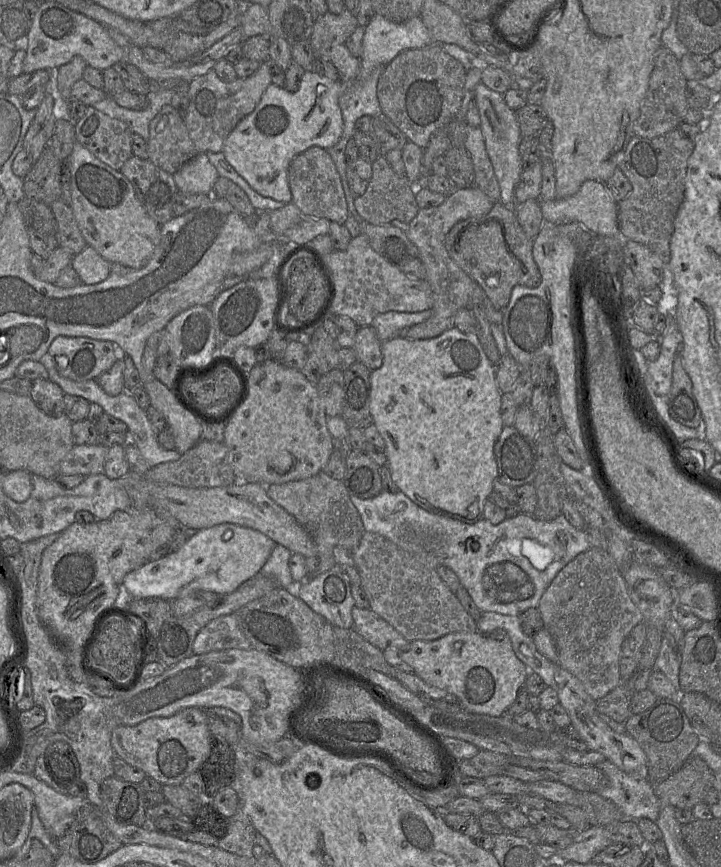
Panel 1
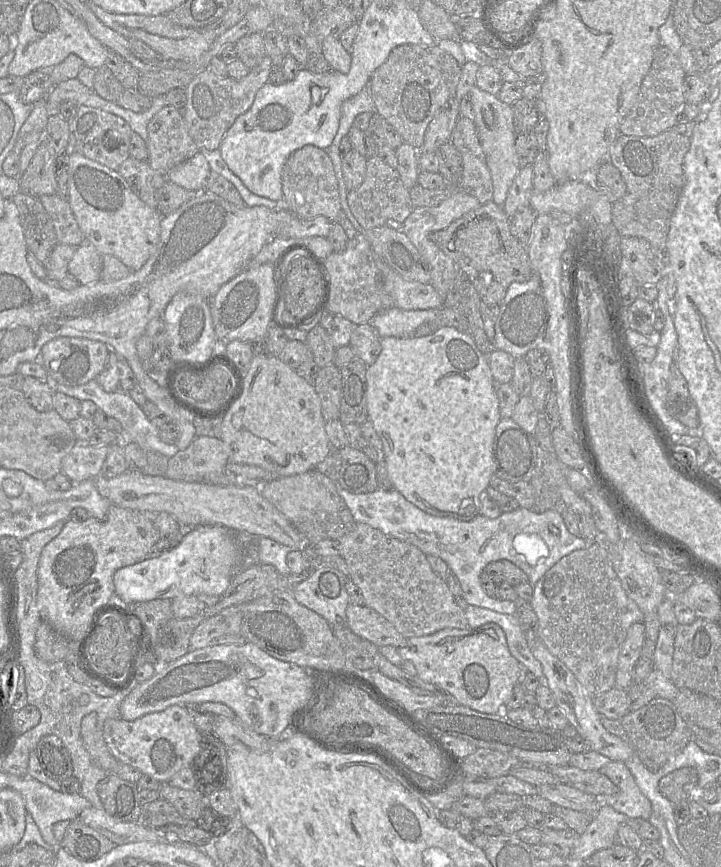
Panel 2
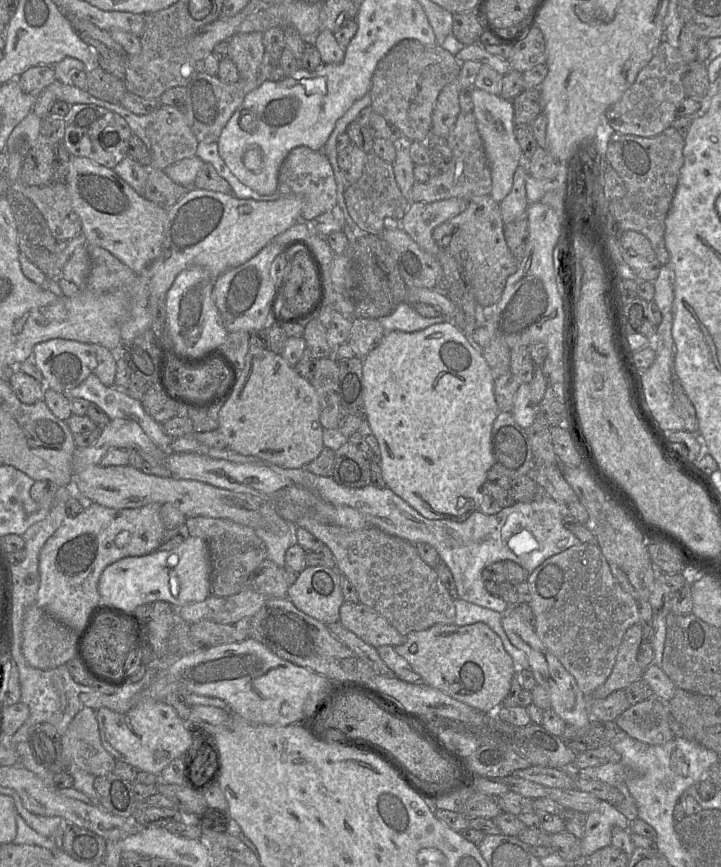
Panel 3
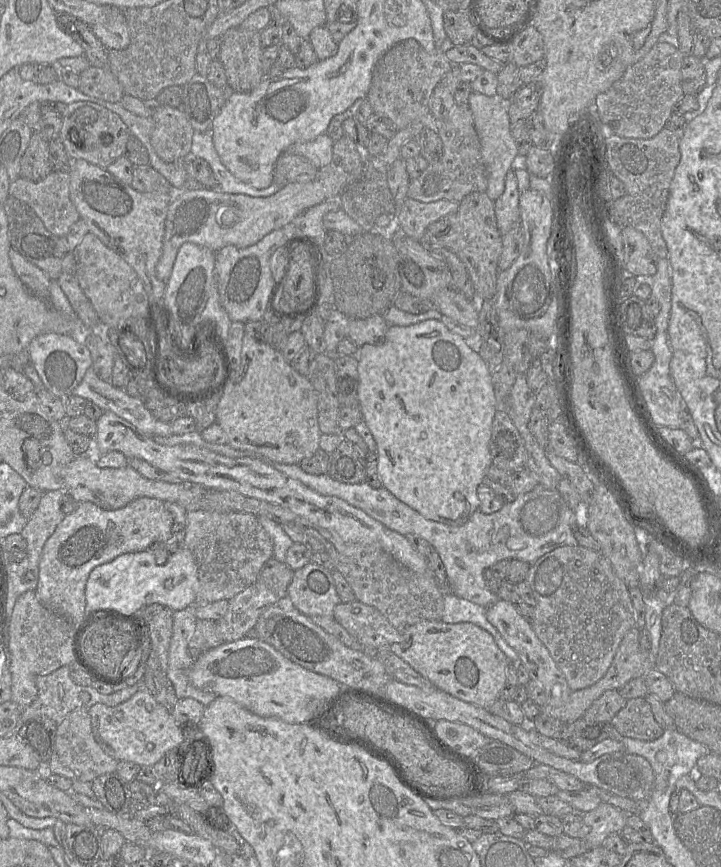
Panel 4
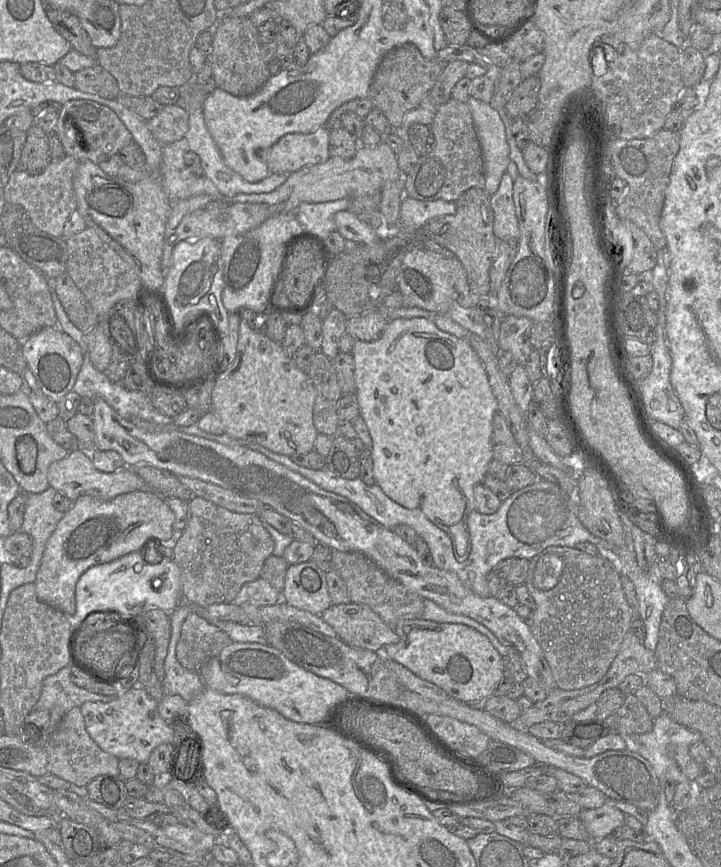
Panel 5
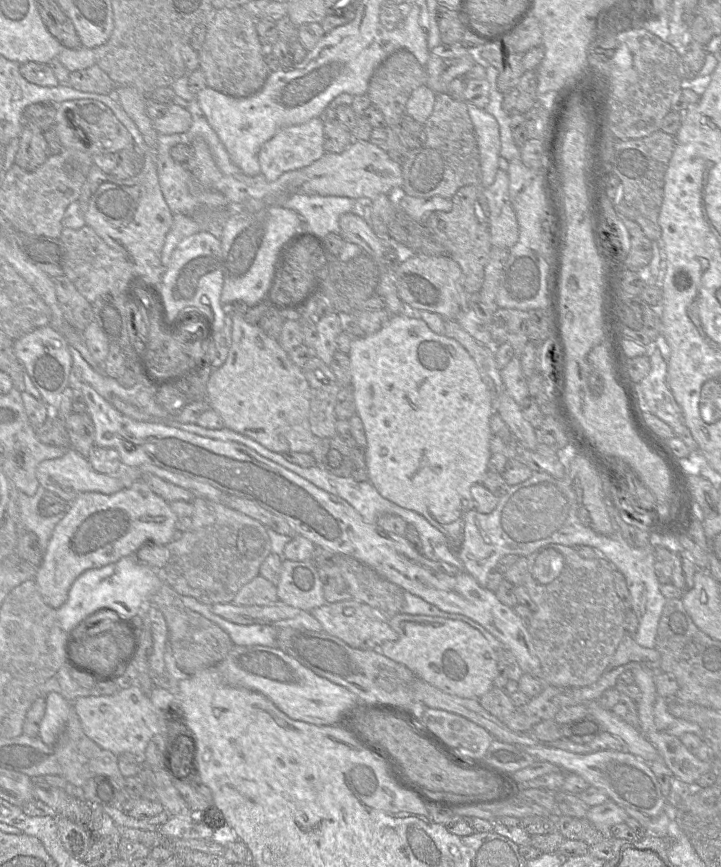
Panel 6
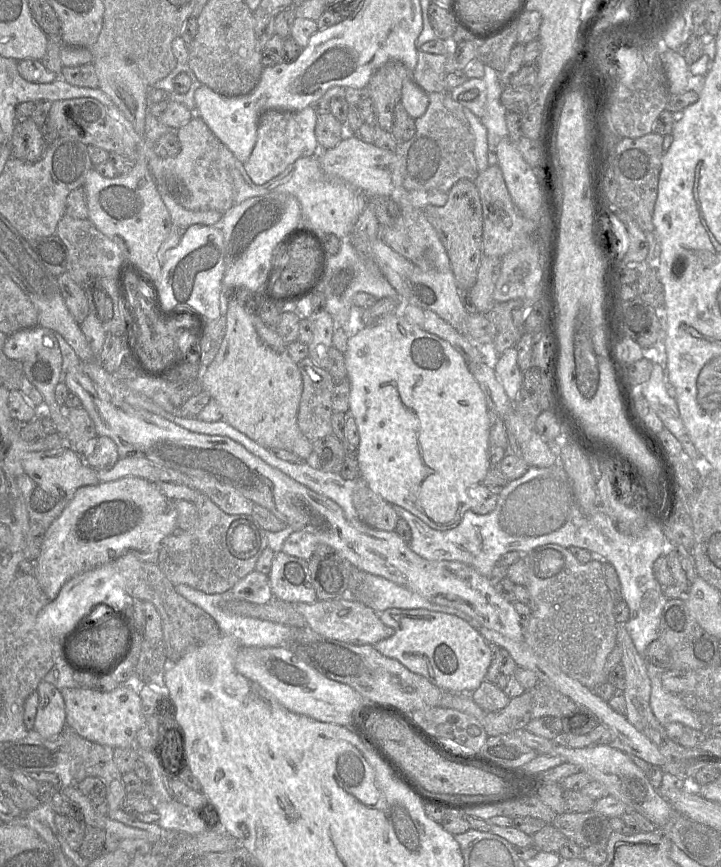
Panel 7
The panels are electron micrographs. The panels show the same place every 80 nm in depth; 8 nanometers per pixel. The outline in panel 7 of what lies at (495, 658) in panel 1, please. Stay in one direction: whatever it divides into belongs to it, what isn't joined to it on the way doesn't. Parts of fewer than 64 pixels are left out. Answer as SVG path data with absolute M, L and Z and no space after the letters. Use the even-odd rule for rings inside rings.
M389 608L378 614L386 626L394 629L392 636L373 645L382 655L398 660L442 691L470 694L486 680L492 645L466 621L427 609Z

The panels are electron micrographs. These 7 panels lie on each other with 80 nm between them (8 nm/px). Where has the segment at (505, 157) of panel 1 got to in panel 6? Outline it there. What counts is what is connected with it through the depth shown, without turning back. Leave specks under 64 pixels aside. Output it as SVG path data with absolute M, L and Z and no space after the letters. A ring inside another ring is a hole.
M471 103L466 104L478 144L481 186L488 187L494 182L499 169L501 148L499 124L495 117L485 109L478 108Z

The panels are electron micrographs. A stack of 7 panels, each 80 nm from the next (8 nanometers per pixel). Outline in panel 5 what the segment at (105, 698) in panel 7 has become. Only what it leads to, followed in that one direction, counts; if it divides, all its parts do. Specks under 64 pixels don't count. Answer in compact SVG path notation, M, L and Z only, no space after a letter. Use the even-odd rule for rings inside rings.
M141 687L122 691L110 702L85 702L79 708L86 730L94 742L105 752L118 759L133 759L148 763L152 751L161 744L172 743L172 725L159 714L158 702Z

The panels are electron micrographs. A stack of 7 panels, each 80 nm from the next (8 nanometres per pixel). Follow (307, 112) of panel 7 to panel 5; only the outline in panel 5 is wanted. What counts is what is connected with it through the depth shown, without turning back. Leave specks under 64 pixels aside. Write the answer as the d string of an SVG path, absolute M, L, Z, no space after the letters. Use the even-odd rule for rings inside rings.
M320 126L311 133L288 133L271 147L258 151L272 174L290 174L330 158L329 132Z

